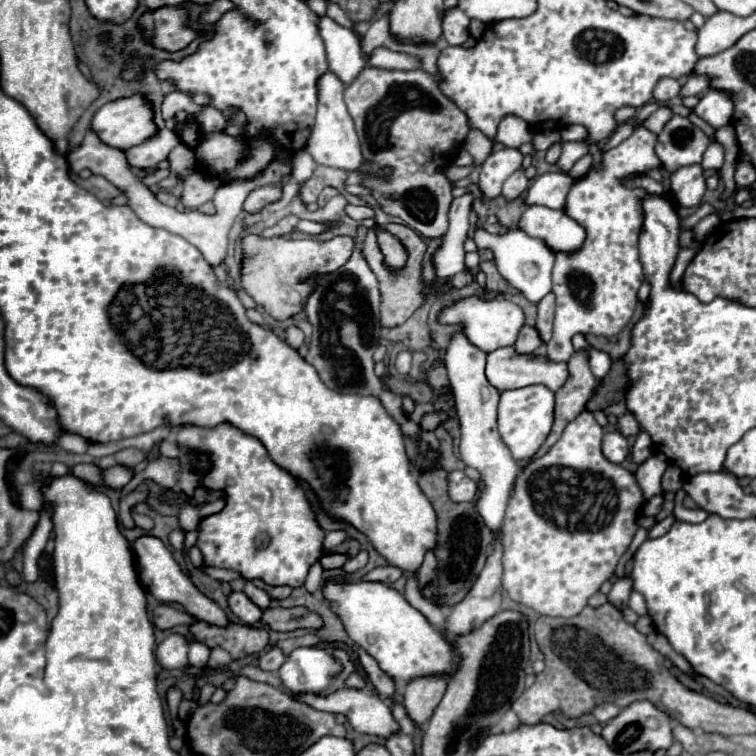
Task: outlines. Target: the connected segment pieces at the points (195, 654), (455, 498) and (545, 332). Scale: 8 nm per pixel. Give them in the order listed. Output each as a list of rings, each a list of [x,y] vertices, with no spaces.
[[[192,644],[190,646],[190,652],[188,652],[188,662],[196,668],[204,668],[206,662],[208,662],[208,656],[210,656],[210,648],[206,644]]]
[[[462,470],[448,472],[448,496],[452,502],[470,502],[476,496],[476,482]]]
[[[548,294],[538,304],[536,330],[542,338],[542,342],[548,342],[552,338],[552,322],[554,322],[554,294]]]

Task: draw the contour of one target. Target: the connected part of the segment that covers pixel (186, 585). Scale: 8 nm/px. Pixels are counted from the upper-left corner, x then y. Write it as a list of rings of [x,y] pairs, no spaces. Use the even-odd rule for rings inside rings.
[[[142,536],[134,542],[132,546],[134,550],[134,562],[136,562],[136,568],[138,568],[138,578],[140,582],[144,584],[144,588],[160,602],[178,602],[186,608],[188,614],[192,614],[196,620],[204,620],[208,624],[214,624],[214,626],[228,626],[228,618],[226,618],[226,612],[216,604],[212,602],[210,598],[206,598],[192,582],[190,578],[180,570],[178,562],[174,560],[172,552],[162,544],[162,540],[154,538],[154,536]]]

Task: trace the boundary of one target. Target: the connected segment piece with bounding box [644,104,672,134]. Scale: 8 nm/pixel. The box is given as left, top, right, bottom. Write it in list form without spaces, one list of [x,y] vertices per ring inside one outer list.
[[[662,104],[662,106],[660,106],[660,108],[658,108],[658,110],[644,122],[644,126],[646,126],[648,130],[652,130],[654,134],[658,134],[670,118],[672,118],[672,110],[670,110],[668,106]]]

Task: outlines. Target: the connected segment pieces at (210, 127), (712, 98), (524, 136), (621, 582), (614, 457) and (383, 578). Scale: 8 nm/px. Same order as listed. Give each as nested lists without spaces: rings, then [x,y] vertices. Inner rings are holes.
[[[202,106],[196,120],[200,122],[200,128],[204,130],[204,134],[220,132],[224,128],[224,118],[220,118],[220,114],[216,114],[216,110],[208,110],[208,106]]]
[[[708,90],[708,94],[704,94],[698,102],[698,106],[694,108],[694,112],[706,120],[712,128],[722,128],[724,124],[730,122],[732,118],[732,110],[734,110],[734,102],[730,92],[724,90]]]
[[[510,114],[510,116],[504,116],[502,122],[500,122],[496,142],[504,144],[508,148],[518,148],[520,144],[532,142],[532,130],[530,130],[528,122]]]
[[[618,578],[612,586],[612,590],[608,592],[608,602],[618,608],[618,610],[624,610],[628,606],[628,598],[630,598],[630,592],[632,592],[632,582],[630,578]]]
[[[608,432],[602,438],[602,454],[614,464],[622,464],[630,454],[630,446],[620,432]]]
[[[382,566],[382,568],[374,568],[370,570],[364,578],[368,580],[380,580],[380,582],[390,582],[390,580],[398,580],[402,576],[402,570],[396,566]]]

